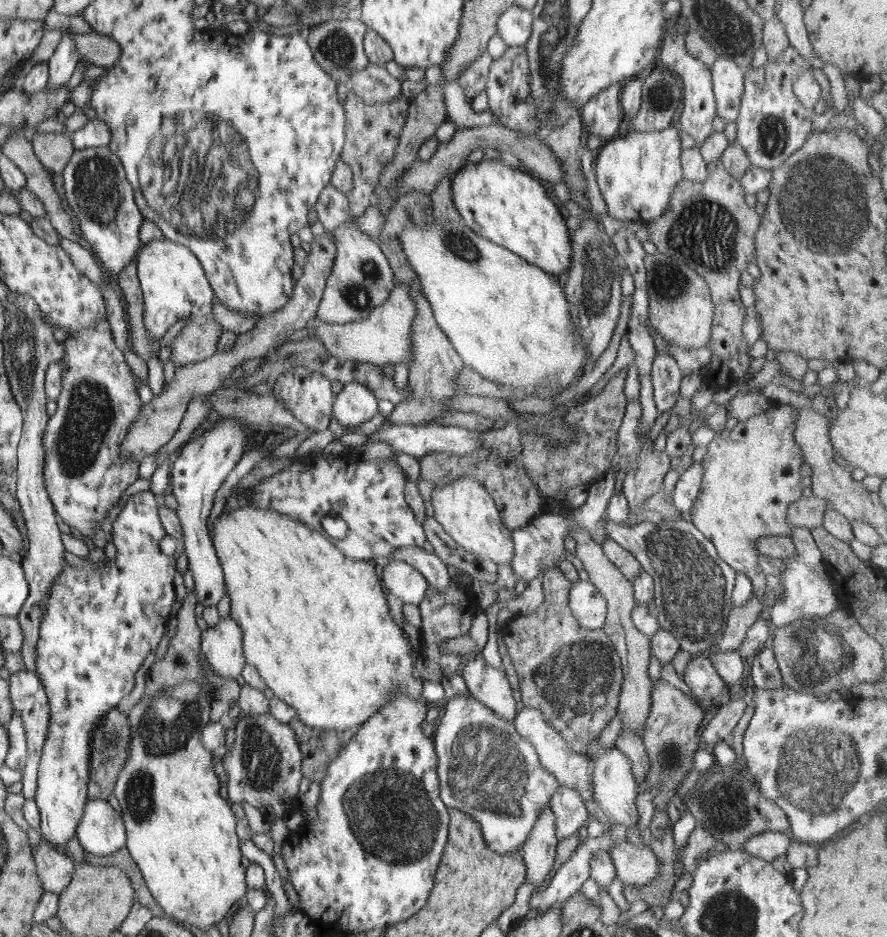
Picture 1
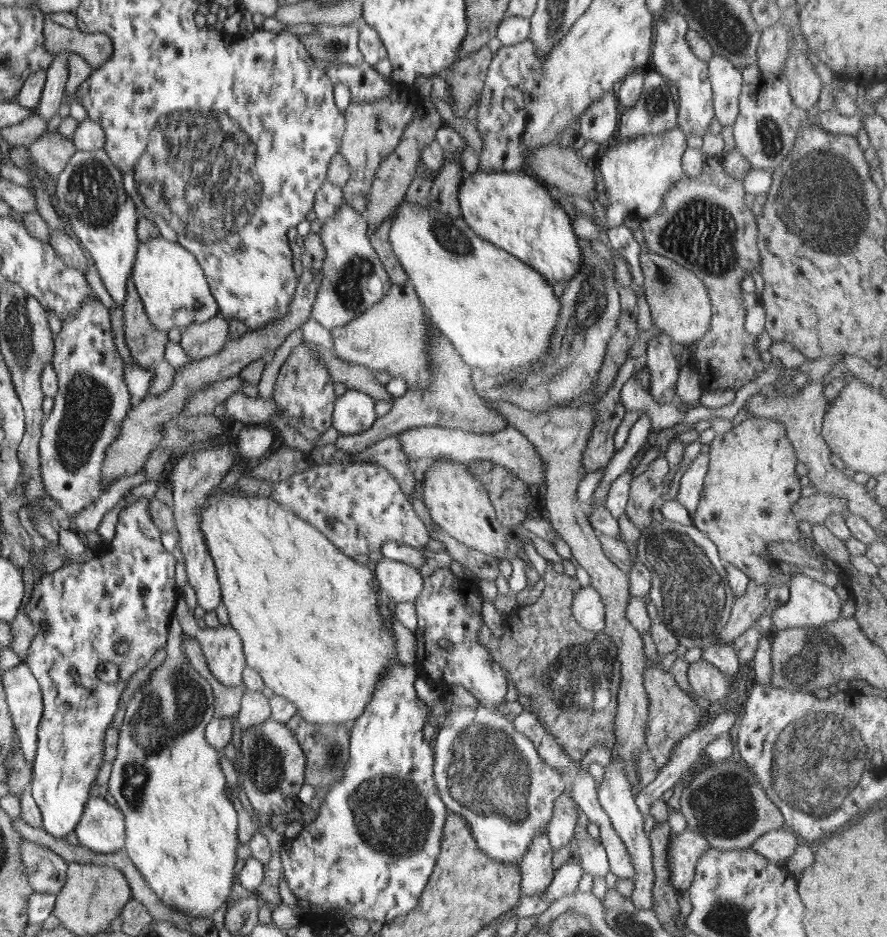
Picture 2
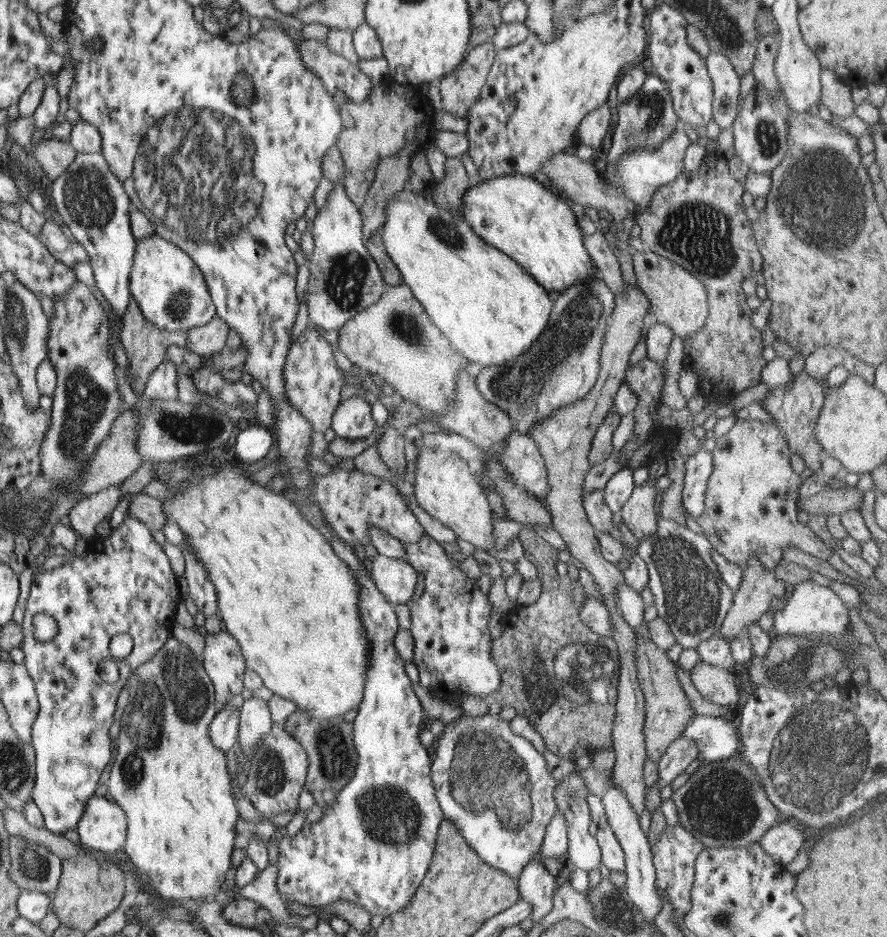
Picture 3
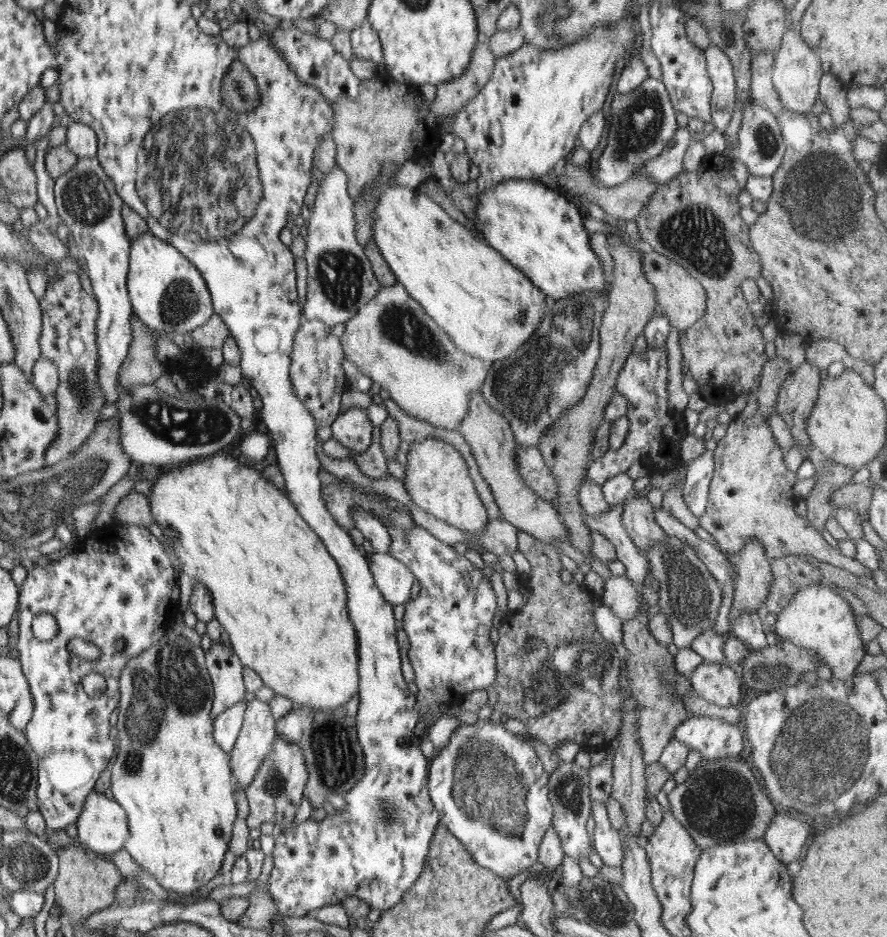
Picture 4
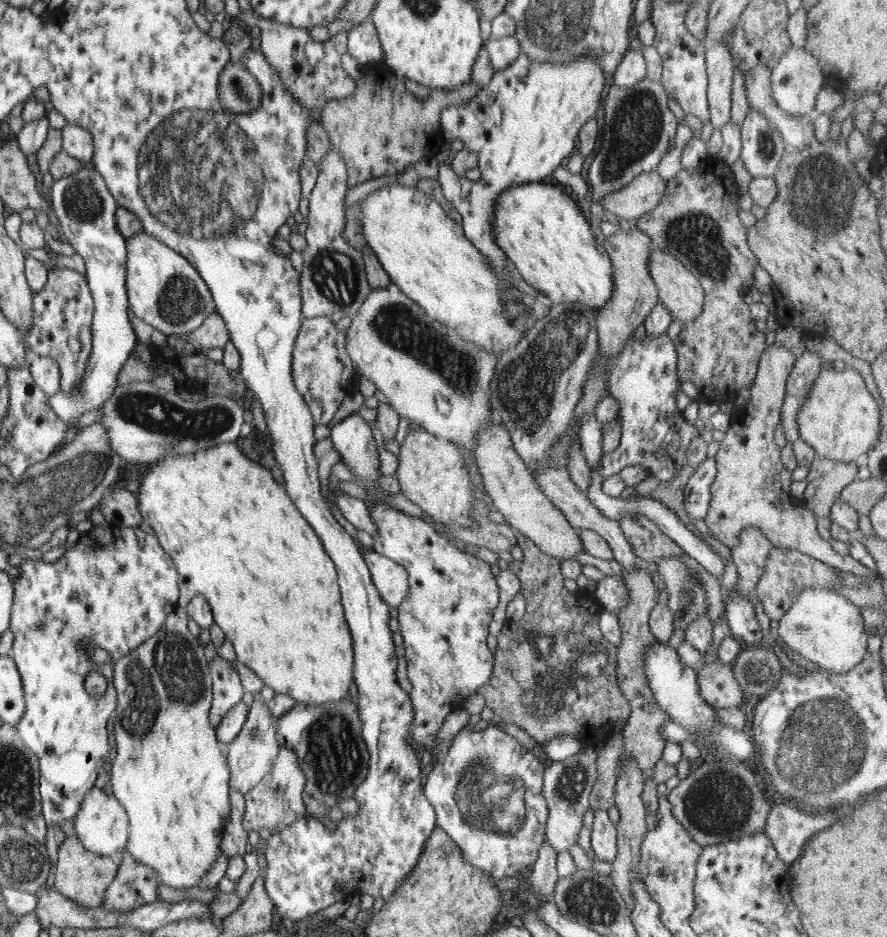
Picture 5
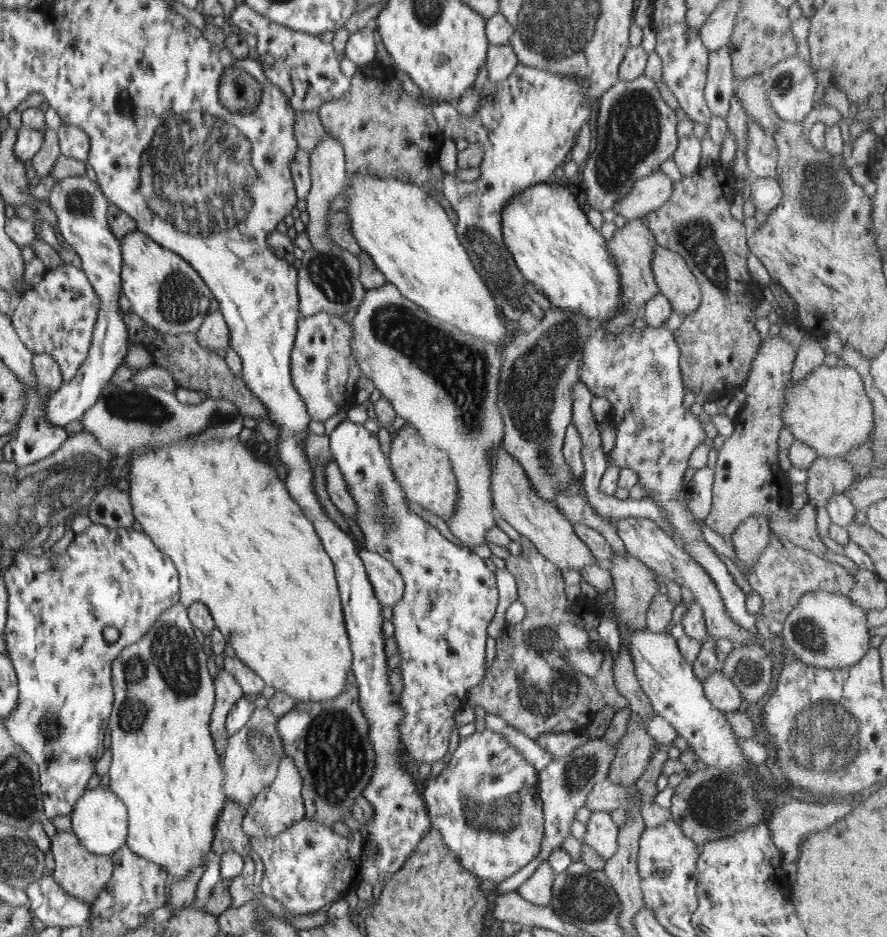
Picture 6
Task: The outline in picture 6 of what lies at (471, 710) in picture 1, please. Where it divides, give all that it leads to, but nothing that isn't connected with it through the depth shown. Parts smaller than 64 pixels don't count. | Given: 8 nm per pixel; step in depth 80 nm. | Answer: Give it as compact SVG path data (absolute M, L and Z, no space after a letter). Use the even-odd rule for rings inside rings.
M484 729L460 739L448 767L435 777L429 776L421 786L432 821L431 828L440 831L446 846L457 856L461 866L480 880L500 883L540 854L545 830L538 771L528 760L524 760L517 748L510 746L506 737Z

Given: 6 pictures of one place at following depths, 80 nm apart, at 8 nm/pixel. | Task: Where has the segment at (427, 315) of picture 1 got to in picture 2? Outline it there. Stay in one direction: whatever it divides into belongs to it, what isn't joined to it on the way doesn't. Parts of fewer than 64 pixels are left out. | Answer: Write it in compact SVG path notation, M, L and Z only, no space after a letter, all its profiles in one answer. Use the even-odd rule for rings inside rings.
M432 324L427 340L427 356L431 364L431 385L429 389L410 389L401 397L394 399L387 414L378 416L375 423L364 432L355 435L339 435L335 442L337 448L350 454L360 454L375 442L396 435L402 431L421 426L462 429L477 433L493 433L504 430L510 424L495 408L487 406L472 384L472 372L475 370L466 364L458 351L446 340L445 336Z

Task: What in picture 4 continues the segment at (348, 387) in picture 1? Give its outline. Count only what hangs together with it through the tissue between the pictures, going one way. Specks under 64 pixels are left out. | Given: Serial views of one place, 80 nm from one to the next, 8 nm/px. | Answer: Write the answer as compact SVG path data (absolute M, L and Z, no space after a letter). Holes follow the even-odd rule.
M360 407L347 408L331 424L333 437L353 452L354 460L366 451L372 440L372 420L366 411Z

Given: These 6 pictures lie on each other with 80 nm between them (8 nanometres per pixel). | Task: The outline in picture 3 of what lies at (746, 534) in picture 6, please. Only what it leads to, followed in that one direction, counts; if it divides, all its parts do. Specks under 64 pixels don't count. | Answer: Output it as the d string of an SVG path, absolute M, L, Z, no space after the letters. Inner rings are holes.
M754 555L748 559L744 576L738 591L733 595L732 608L728 609L719 634L731 640L742 636L746 627L758 622L760 617L770 610L772 596L784 588L774 588L777 576L774 571L767 570Z

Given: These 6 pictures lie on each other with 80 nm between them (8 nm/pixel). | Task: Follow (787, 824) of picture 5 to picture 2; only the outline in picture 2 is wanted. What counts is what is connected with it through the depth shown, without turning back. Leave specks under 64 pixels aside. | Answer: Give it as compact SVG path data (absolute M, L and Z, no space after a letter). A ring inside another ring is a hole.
M781 827L764 833L751 844L751 848L776 864L785 864L800 843L802 842L795 832Z

